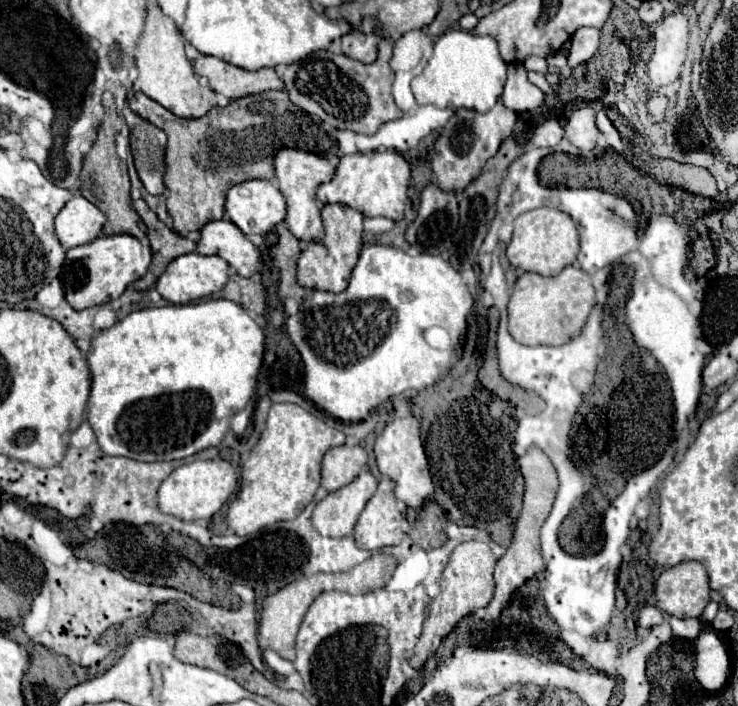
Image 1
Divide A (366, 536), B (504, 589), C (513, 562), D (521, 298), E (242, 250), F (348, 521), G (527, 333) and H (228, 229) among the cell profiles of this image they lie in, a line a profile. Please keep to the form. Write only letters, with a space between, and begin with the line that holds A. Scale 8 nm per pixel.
A
B C
D G
E H
F

